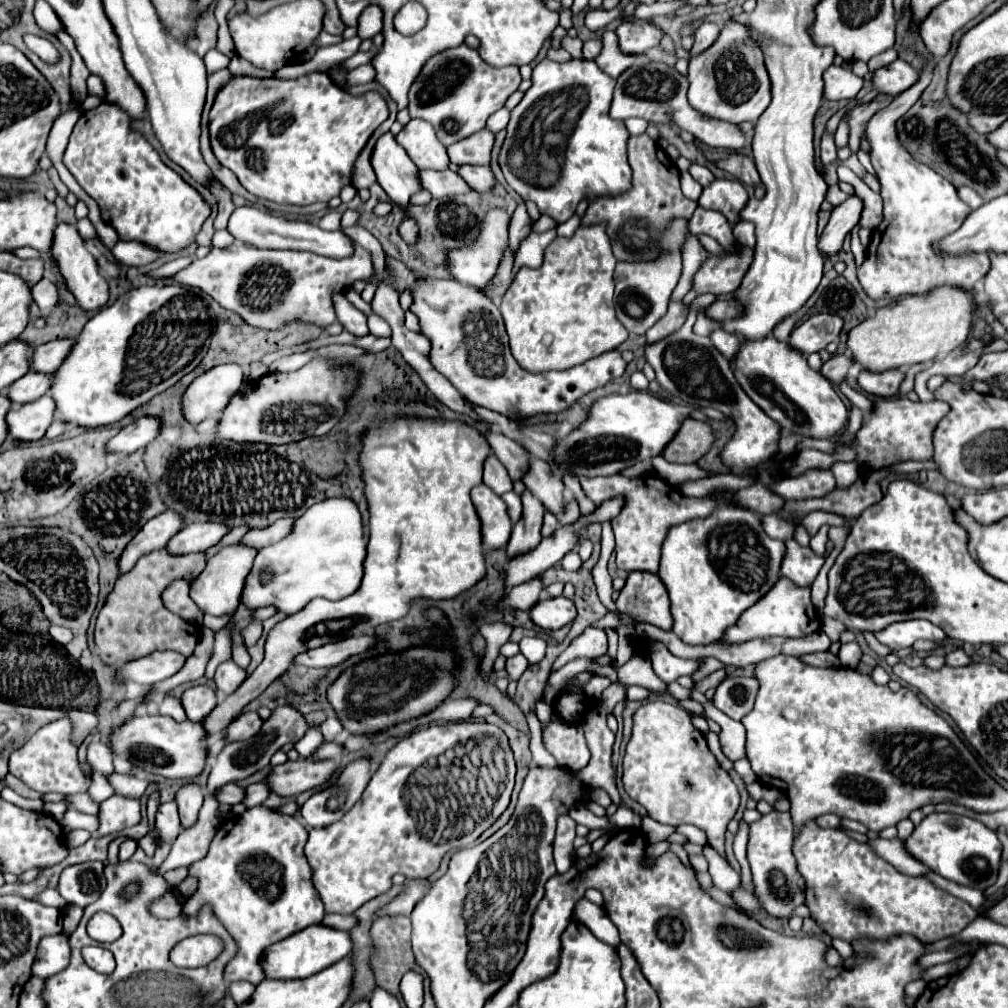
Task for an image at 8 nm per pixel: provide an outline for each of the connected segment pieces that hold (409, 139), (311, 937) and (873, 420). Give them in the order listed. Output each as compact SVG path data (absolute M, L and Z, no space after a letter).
M410 120L396 136L396 142L420 170L446 170L450 164L446 146L434 136L434 128L424 120Z
M312 924L304 928L302 932L296 932L294 936L272 944L266 950L266 956L262 958L262 968L266 968L268 978L276 980L290 980L290 978L308 978L312 974L318 974L320 970L328 968L330 964L338 962L340 958L348 956L352 952L352 938L348 932L324 926L324 924Z
M886 398L878 400L864 420L862 428L854 434L852 444L834 444L834 452L826 454L816 448L804 448L792 456L794 466L784 474L788 478L800 476L812 468L830 470L836 462L856 462L858 472L878 470L882 466L904 462L904 460L932 460L932 432L936 424L950 412L946 402L912 402L908 398Z

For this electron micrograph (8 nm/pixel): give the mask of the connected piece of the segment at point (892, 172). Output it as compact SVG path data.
M926 64L920 80L906 92L898 94L890 106L876 112L866 128L866 140L870 144L872 166L882 184L884 212L882 224L874 230L872 242L866 248L866 260L858 268L858 280L864 292L874 298L898 298L906 294L922 294L934 286L950 284L972 290L990 268L986 254L946 254L934 244L962 226L970 208L958 198L956 188L936 174L926 164L918 164L900 144L896 136L896 120L918 100L918 94L930 84L932 66Z

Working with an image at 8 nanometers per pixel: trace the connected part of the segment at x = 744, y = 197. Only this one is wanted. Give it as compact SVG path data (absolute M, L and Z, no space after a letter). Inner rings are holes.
M714 180L708 188L704 188L698 204L706 210L716 210L724 214L730 222L730 226L736 226L740 222L740 210L748 202L748 192L744 184L738 180Z

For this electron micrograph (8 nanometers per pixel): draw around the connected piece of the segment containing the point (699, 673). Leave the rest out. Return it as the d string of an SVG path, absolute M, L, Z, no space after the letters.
M714 657L700 658L700 668L692 675L692 679L698 682L711 674L712 672L721 669L724 665Z

